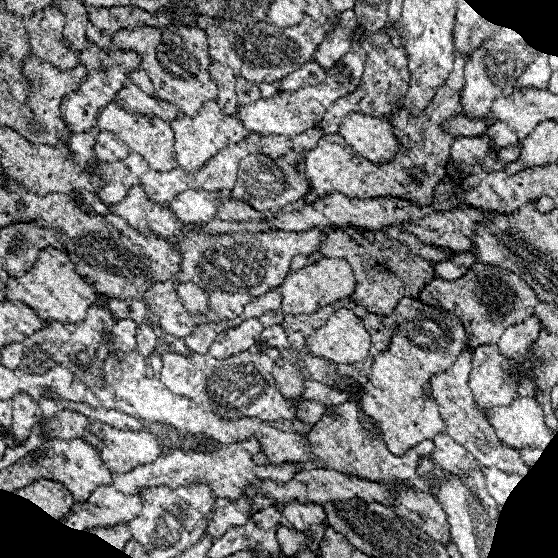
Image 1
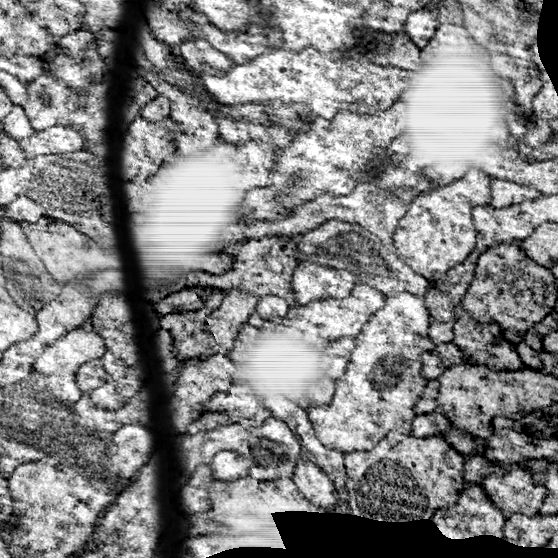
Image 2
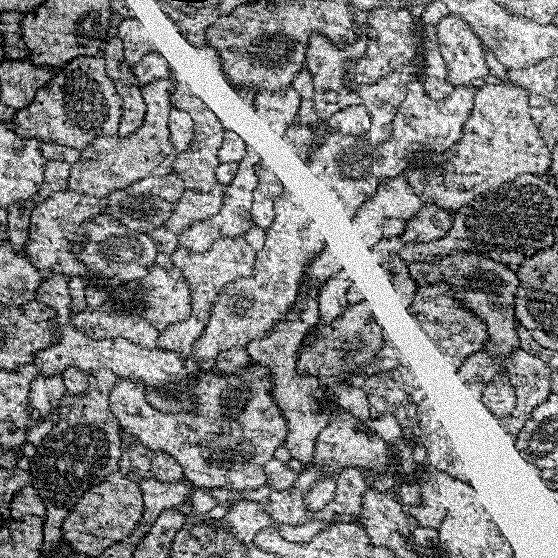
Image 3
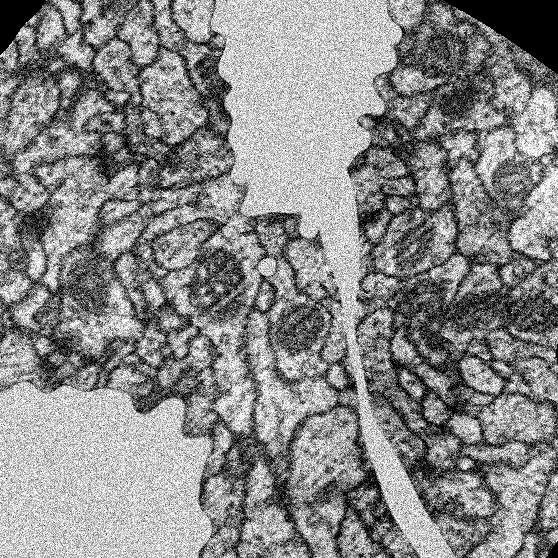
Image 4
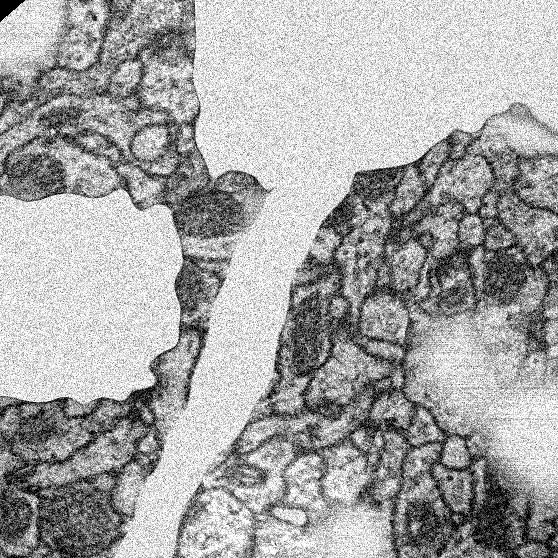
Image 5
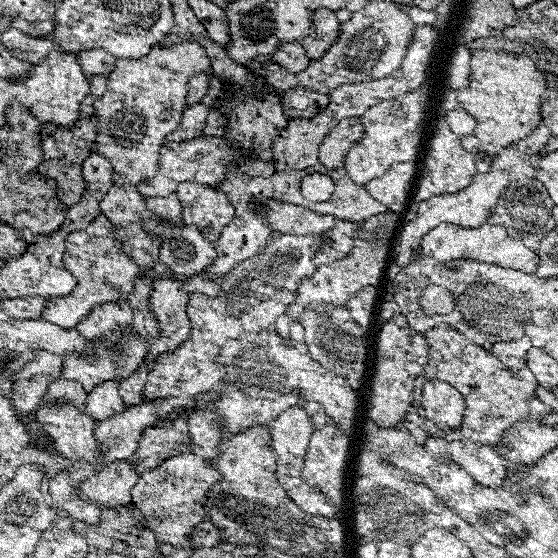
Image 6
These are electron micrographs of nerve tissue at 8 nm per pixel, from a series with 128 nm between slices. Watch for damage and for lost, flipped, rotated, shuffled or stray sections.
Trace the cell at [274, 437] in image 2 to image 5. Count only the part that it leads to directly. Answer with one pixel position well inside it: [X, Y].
[487, 536]

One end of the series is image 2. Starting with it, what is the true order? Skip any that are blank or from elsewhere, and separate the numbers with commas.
2, 6, 5, 3, 4, 1

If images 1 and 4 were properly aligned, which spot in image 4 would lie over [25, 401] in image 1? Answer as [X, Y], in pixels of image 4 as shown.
[67, 54]

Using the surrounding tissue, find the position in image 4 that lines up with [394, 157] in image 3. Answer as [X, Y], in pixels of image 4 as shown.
[263, 502]

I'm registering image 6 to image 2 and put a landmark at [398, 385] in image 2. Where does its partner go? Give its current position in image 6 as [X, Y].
[130, 106]

